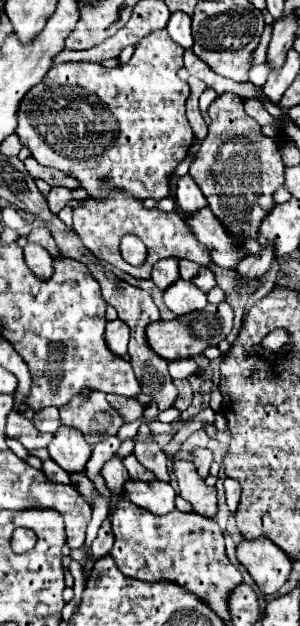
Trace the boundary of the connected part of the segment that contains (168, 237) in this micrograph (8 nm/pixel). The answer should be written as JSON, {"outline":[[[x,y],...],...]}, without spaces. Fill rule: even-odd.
{"outline":[[[107,191],[107,195],[103,199],[85,199],[85,203],[73,207],[73,227],[75,233],[79,235],[79,239],[83,241],[83,245],[101,261],[119,267],[121,271],[137,277],[137,279],[149,279],[151,277],[151,267],[159,261],[159,259],[167,259],[167,257],[175,257],[175,259],[189,259],[195,261],[201,267],[207,267],[213,271],[213,263],[211,257],[207,255],[207,247],[203,247],[203,243],[199,243],[195,239],[195,235],[189,231],[189,227],[185,225],[185,221],[175,213],[165,213],[159,209],[145,209],[143,201],[135,199],[133,195],[127,195],[127,191]],[[123,235],[137,235],[149,255],[147,261],[139,267],[133,267],[129,263],[123,261],[121,251],[119,251],[119,241]]]}

